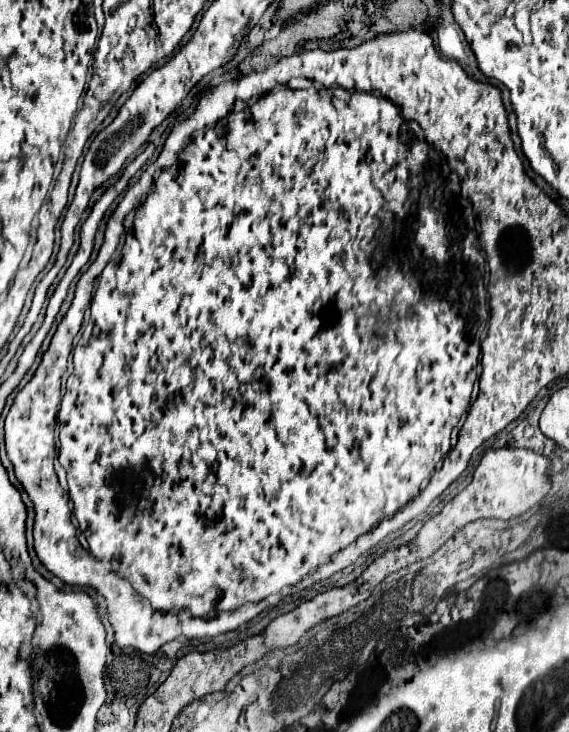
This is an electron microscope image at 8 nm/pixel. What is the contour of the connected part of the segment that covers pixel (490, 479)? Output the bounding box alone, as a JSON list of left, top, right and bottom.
[357,448,551,588]

